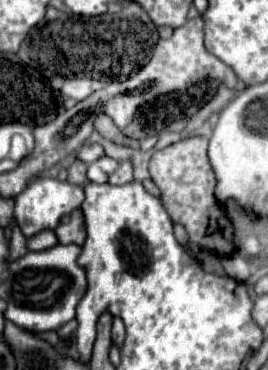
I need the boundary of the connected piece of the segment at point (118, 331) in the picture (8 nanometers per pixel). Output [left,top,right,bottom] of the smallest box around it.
[111,317,125,347]

